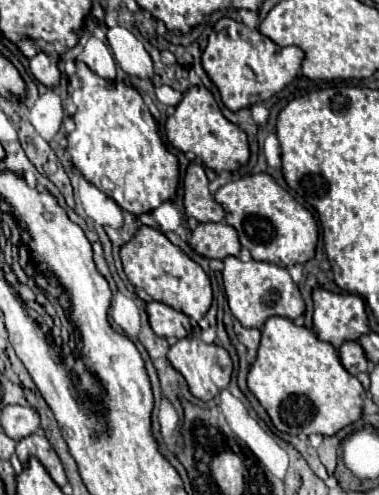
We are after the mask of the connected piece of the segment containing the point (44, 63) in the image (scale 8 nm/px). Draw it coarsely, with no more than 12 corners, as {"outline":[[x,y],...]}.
{"outline":[[39,52],[29,70],[47,88],[59,84],[57,60]]}

